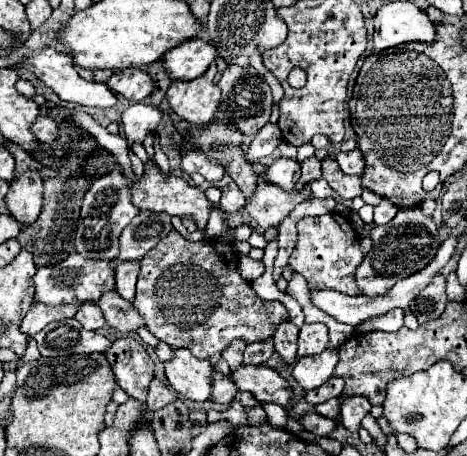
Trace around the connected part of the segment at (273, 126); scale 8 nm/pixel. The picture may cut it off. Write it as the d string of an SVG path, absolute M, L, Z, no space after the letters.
M267 123L267 125L253 137L253 143L251 143L247 151L245 151L247 161L253 163L253 161L257 161L257 159L270 156L271 153L273 153L273 149L279 145L279 139L283 141L277 123Z

